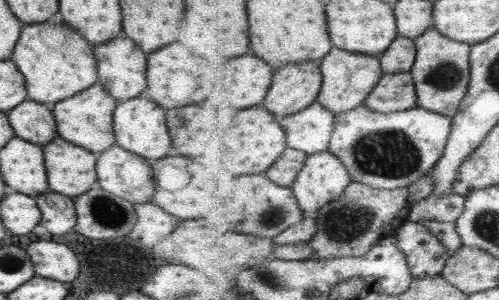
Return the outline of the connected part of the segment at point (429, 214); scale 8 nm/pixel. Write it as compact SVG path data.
M455 192L443 197L435 197L431 194L412 207L409 220L420 224L425 221L456 222L465 211L465 203L466 197Z

